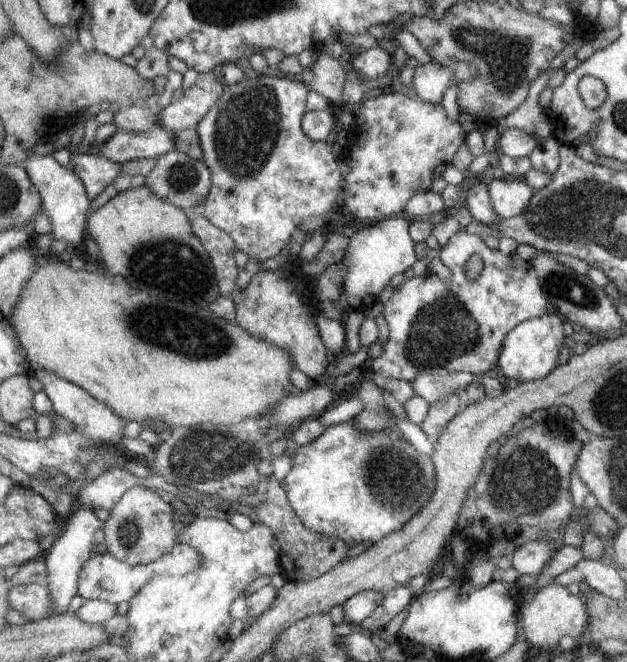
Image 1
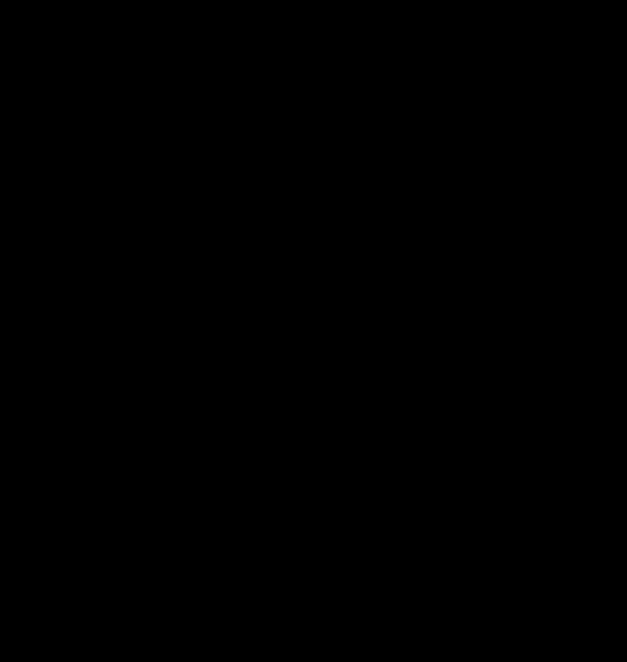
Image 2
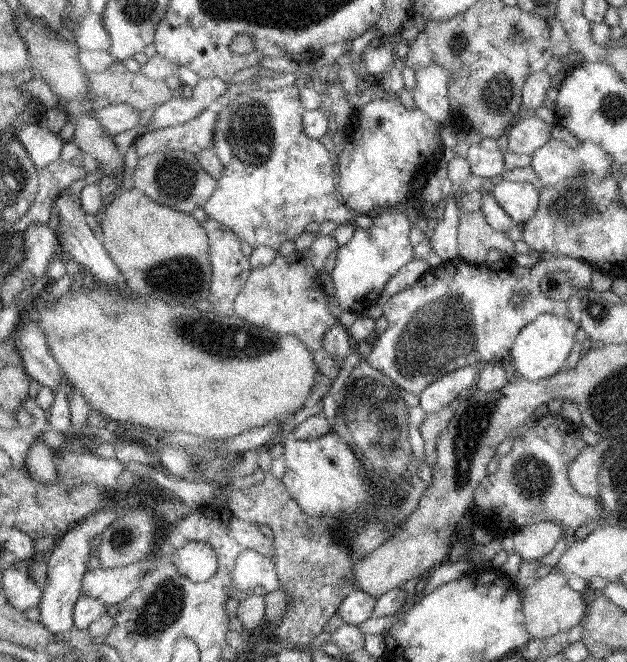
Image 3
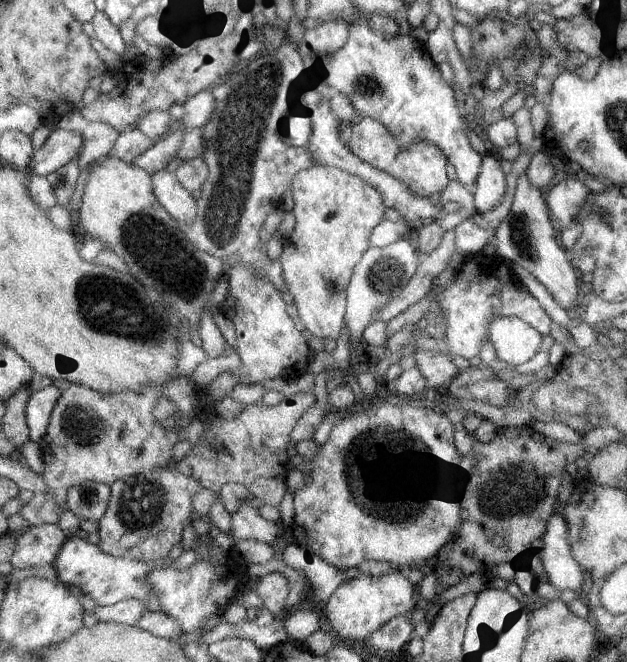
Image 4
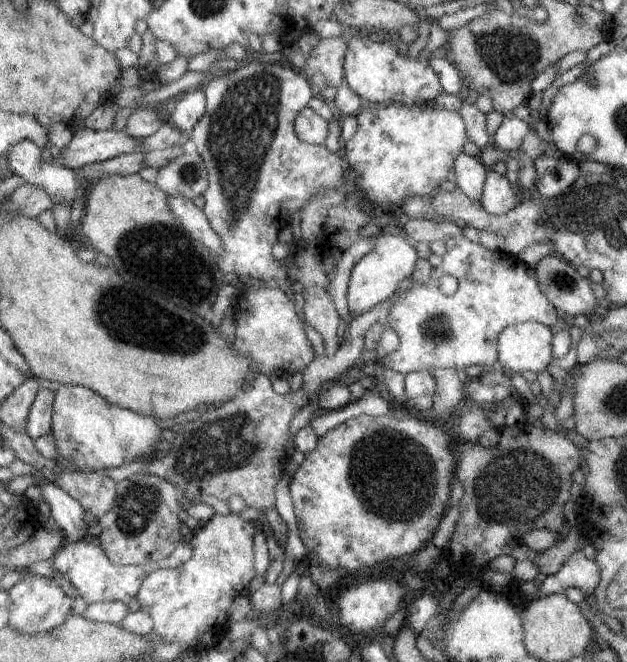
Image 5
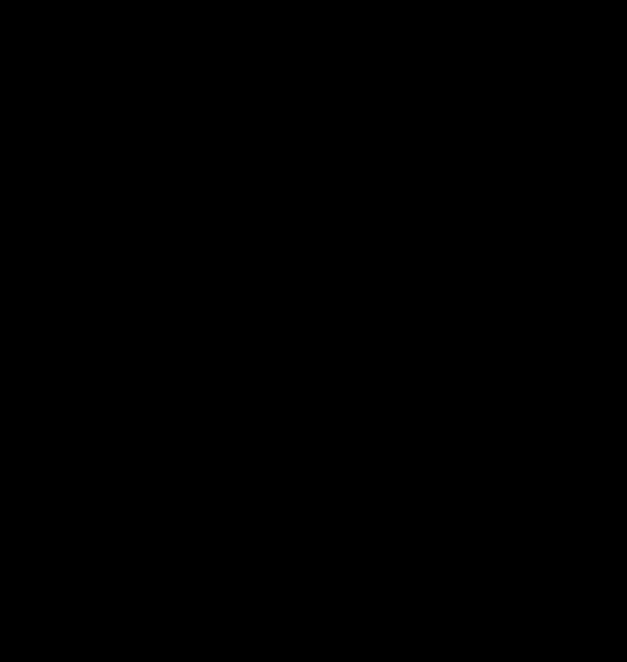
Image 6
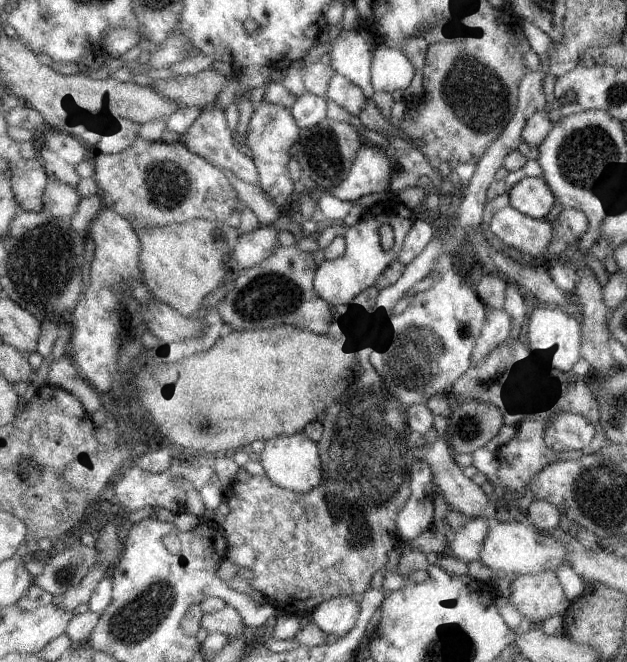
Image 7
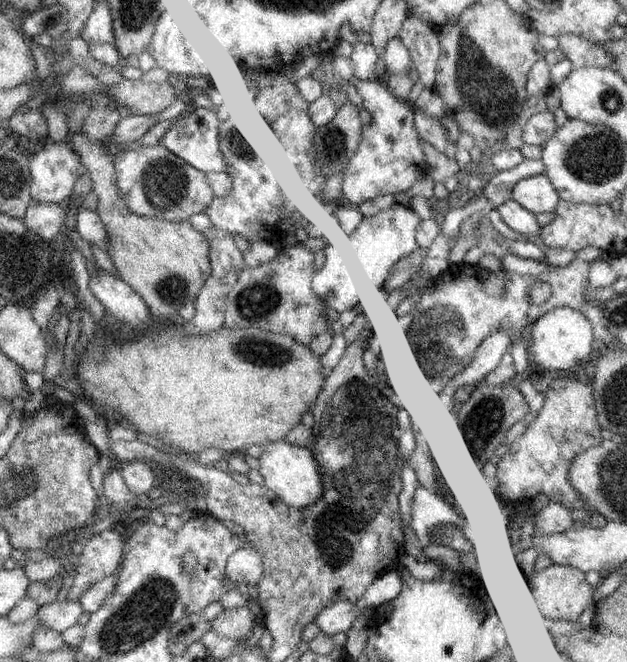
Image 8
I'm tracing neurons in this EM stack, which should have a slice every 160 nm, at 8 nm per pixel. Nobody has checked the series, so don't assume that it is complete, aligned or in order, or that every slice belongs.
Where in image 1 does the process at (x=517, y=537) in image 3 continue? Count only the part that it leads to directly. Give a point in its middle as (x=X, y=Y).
(x=528, y=559)

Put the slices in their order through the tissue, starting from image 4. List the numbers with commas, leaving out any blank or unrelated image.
4, 5, 1, 3, 8, 7

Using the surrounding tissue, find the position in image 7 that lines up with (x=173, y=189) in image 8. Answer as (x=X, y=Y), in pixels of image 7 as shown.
(x=182, y=184)

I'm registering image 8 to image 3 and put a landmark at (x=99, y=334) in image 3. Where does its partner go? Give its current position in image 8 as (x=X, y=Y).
(x=92, y=338)

